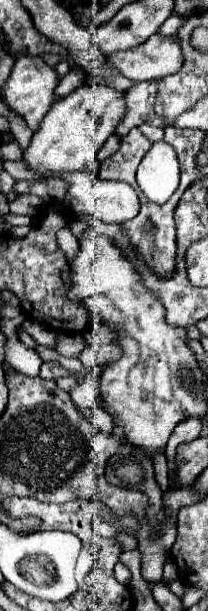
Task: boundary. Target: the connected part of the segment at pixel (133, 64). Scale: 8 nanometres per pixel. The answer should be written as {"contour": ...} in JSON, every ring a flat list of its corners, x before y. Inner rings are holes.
{"contour":[[156,33,136,49,114,53,108,57,108,63,126,79,140,83,176,73,182,65,182,51,176,37,160,37]]}

